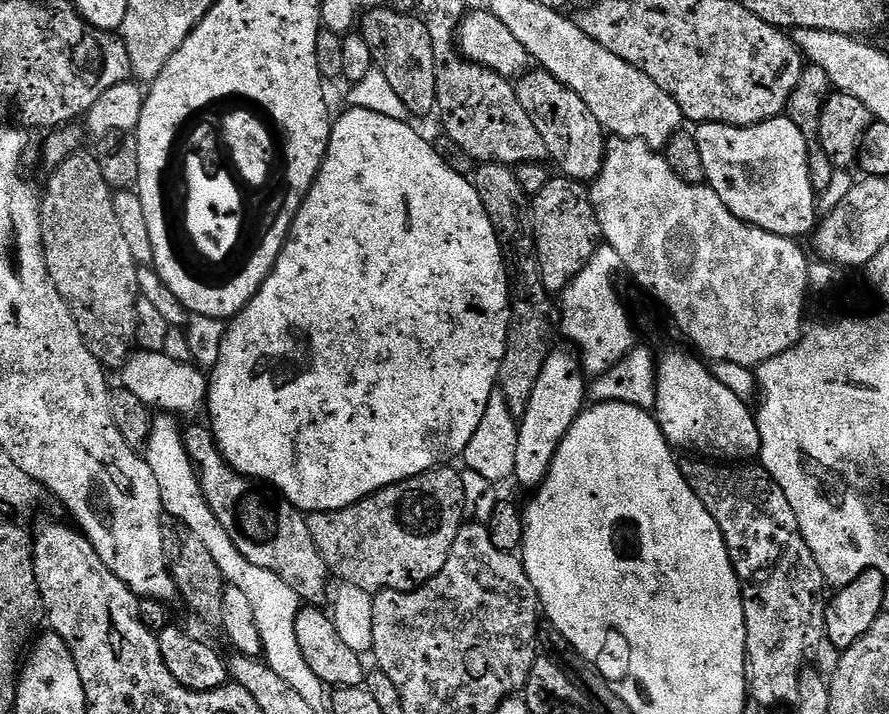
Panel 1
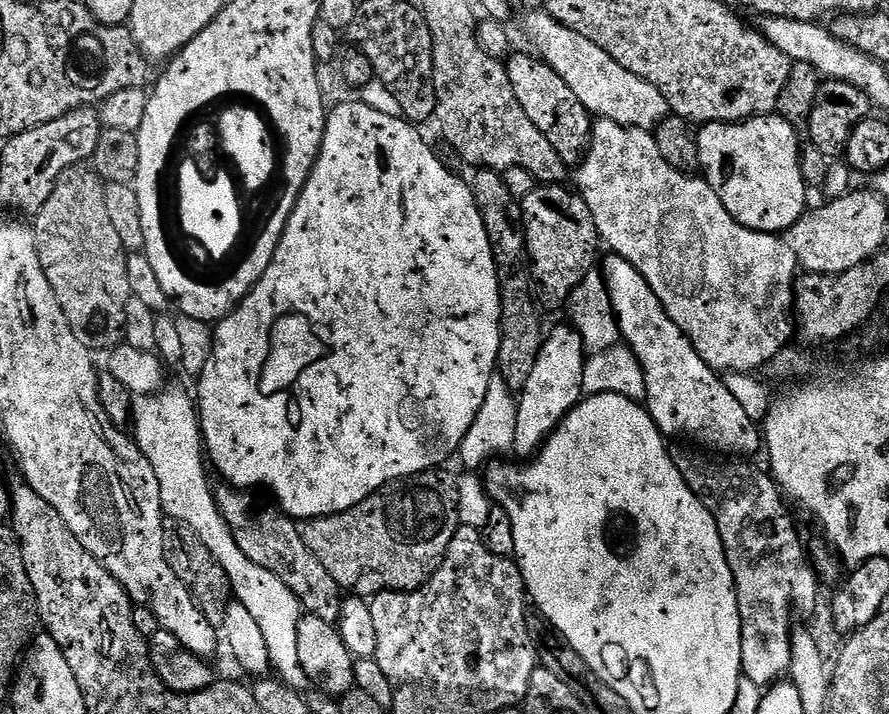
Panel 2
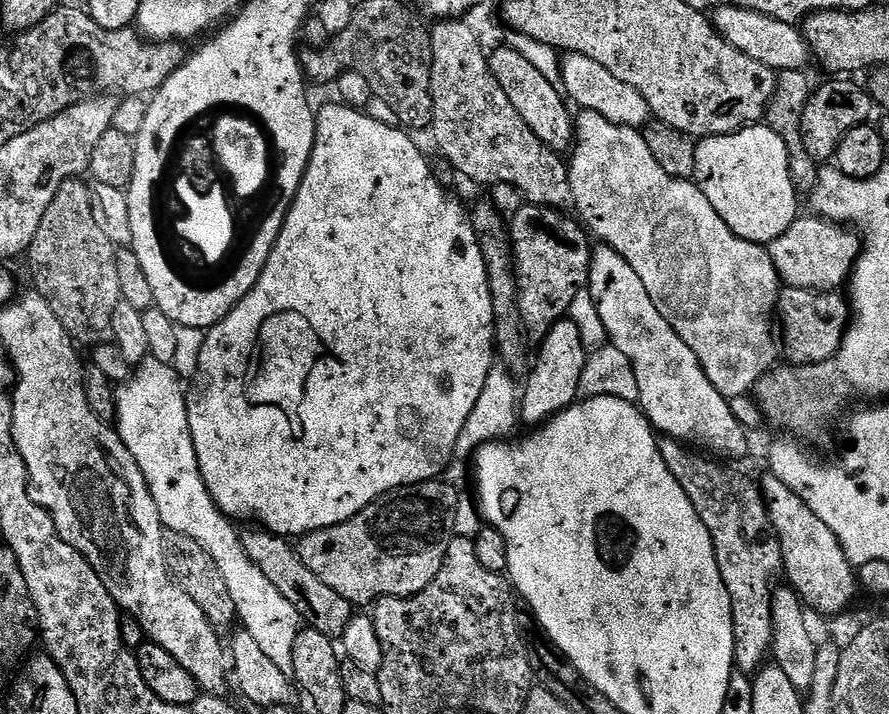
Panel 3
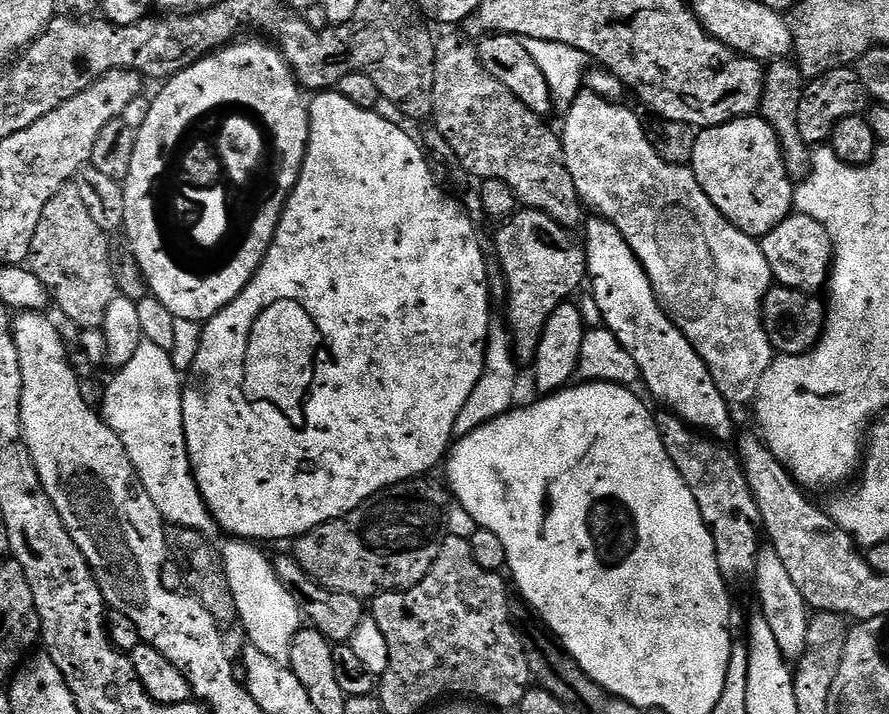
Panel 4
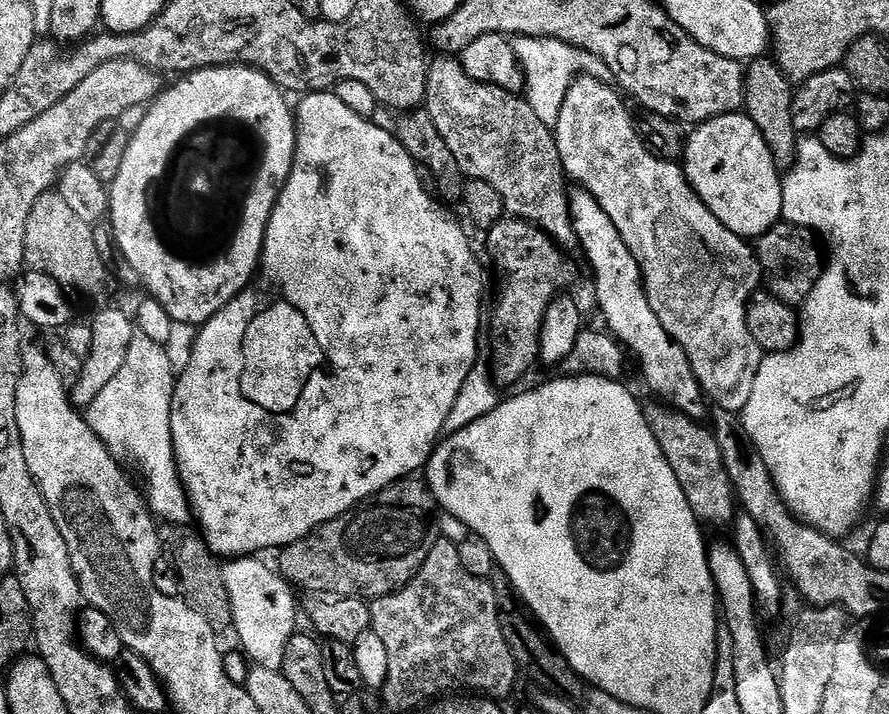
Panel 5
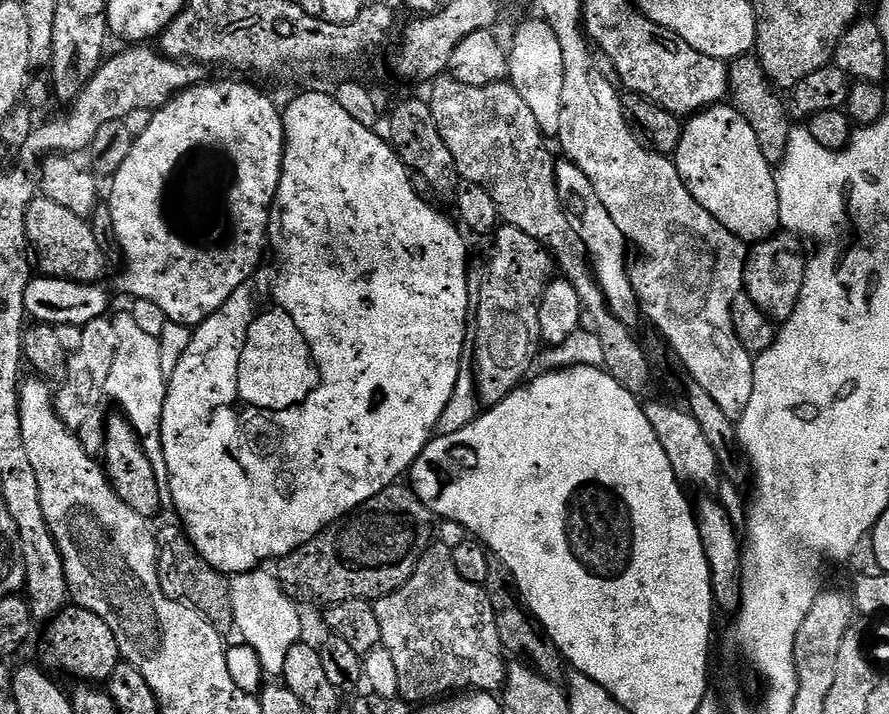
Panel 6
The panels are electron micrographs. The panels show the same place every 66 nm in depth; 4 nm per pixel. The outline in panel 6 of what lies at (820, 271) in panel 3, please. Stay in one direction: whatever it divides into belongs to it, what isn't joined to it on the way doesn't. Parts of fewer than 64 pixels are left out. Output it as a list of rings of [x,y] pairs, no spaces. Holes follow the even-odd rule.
[[[773,234],[766,240],[753,243],[744,262],[744,292],[754,302],[754,306],[758,306],[758,310],[766,313],[773,322],[788,320],[802,294],[808,265],[805,257],[796,253],[795,242],[787,235]]]

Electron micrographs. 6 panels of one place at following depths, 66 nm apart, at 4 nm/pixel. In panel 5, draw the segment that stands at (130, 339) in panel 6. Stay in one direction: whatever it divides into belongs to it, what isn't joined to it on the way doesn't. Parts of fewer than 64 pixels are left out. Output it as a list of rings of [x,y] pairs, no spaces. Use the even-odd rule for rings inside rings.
[[[136,334],[130,342],[122,370],[103,387],[98,398],[86,409],[88,425],[98,434],[109,432],[113,440],[111,443],[124,444],[125,450],[132,455],[133,462],[144,475],[142,488],[149,509],[161,521],[164,519],[163,523],[168,526],[184,526],[193,519],[192,505],[180,483],[180,471],[174,454],[174,434],[170,432],[170,414],[177,379],[165,345]]]

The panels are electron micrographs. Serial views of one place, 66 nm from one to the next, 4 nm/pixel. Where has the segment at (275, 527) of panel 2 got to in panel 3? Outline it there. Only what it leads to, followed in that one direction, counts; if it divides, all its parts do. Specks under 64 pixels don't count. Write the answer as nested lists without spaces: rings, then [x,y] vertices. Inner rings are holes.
[[[259,530],[260,532],[244,532],[242,539],[244,541],[244,549],[252,561],[260,567],[262,572],[270,578],[270,582],[274,582],[274,586],[278,586],[278,590],[287,593],[289,597],[295,598],[302,605],[303,611],[309,612],[312,616],[317,616],[323,627],[337,628],[343,630],[348,625],[348,621],[354,615],[354,605],[352,601],[347,600],[338,590],[334,590],[330,586],[326,586],[326,582],[322,582],[322,578],[318,578],[318,574],[311,572],[309,568],[297,566],[297,568],[288,568],[288,560],[295,561],[298,556],[297,549],[292,548],[285,537],[271,531]]]

